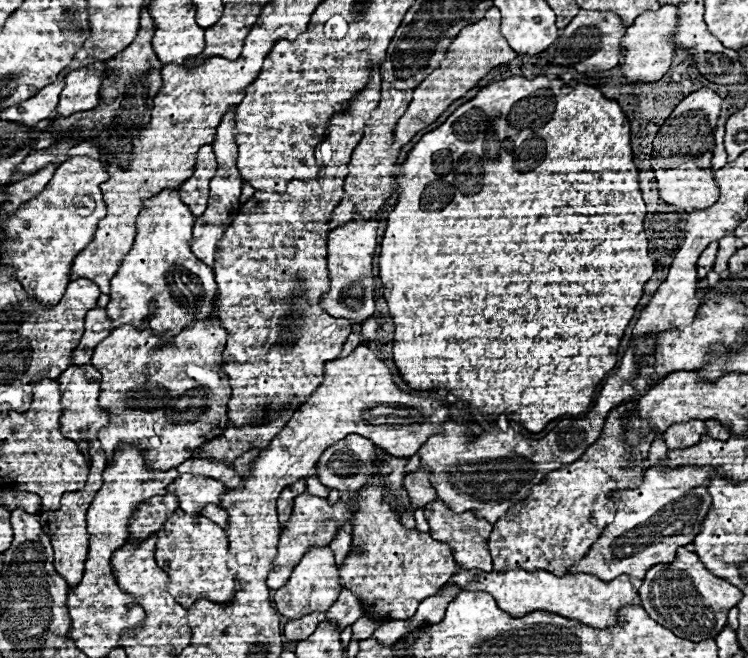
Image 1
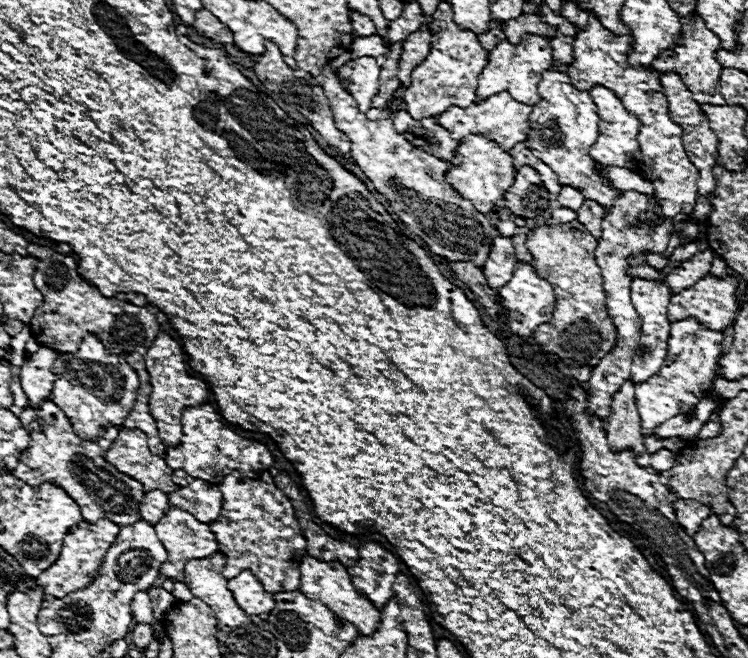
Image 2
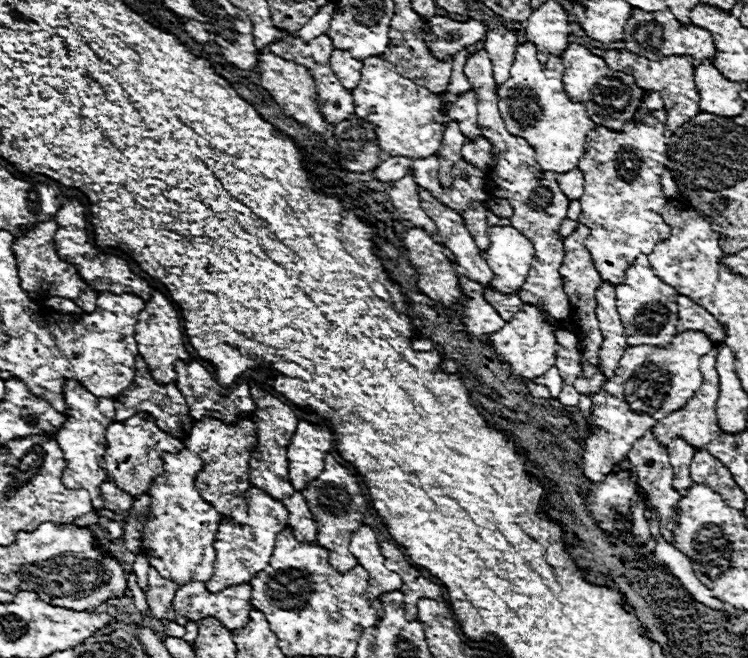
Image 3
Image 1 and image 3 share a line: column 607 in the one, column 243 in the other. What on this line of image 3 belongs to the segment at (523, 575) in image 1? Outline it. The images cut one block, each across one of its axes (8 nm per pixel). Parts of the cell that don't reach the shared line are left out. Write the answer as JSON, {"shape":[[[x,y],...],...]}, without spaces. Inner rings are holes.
{"shape":[[[188,582],[188,584],[180,586],[180,590],[174,596],[172,606],[174,606],[174,612],[178,616],[184,616],[188,620],[196,622],[200,618],[214,616],[214,618],[220,618],[220,622],[224,622],[224,626],[228,626],[228,630],[238,630],[238,628],[244,628],[250,620],[250,610],[252,610],[250,596],[252,596],[252,588],[248,582],[228,586],[220,592],[208,592],[204,582]]]}

